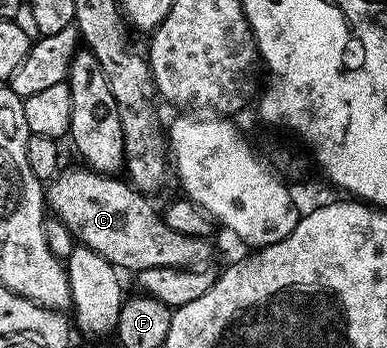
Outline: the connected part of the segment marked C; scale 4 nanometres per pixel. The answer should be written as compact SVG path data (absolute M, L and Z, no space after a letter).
M85 165L77 166L70 168L67 166L49 180L45 188L45 200L49 210L57 219L64 221L64 225L68 225L68 229L81 246L100 253L100 257L104 257L112 266L123 272L137 273L144 269L160 269L161 267L184 267L187 271L209 268L210 258L214 255L214 247L210 244L212 242L209 238L185 236L184 233L178 233L175 229L169 228L159 208L154 208L150 204L153 202L131 187L125 178L107 177L98 174L97 171L91 171Z

